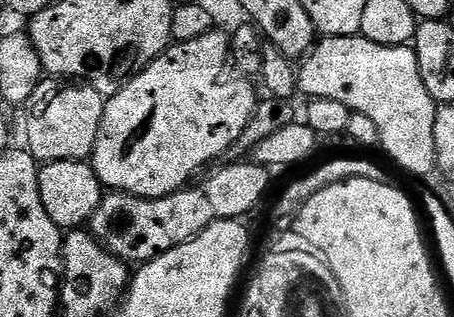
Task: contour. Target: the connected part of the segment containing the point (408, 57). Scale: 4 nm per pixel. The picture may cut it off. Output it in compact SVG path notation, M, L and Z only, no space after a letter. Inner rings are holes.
M362 36L354 38L329 38L324 37L322 40L316 41L312 46L310 54L302 59L301 65L298 67L299 90L307 93L308 99L324 98L325 100L341 100L341 104L345 104L345 108L349 108L352 114L360 114L361 116L369 116L369 120L373 120L373 124L377 124L377 132L379 133L379 146L384 150L397 165L403 170L408 170L411 174L423 178L426 174L436 173L435 164L435 141L433 140L433 124L435 123L435 111L437 104L433 100L433 96L429 96L429 88L425 88L425 80L421 80L421 68L417 64L417 56L414 49L410 45L404 46L386 46L385 44L371 43L369 39Z

